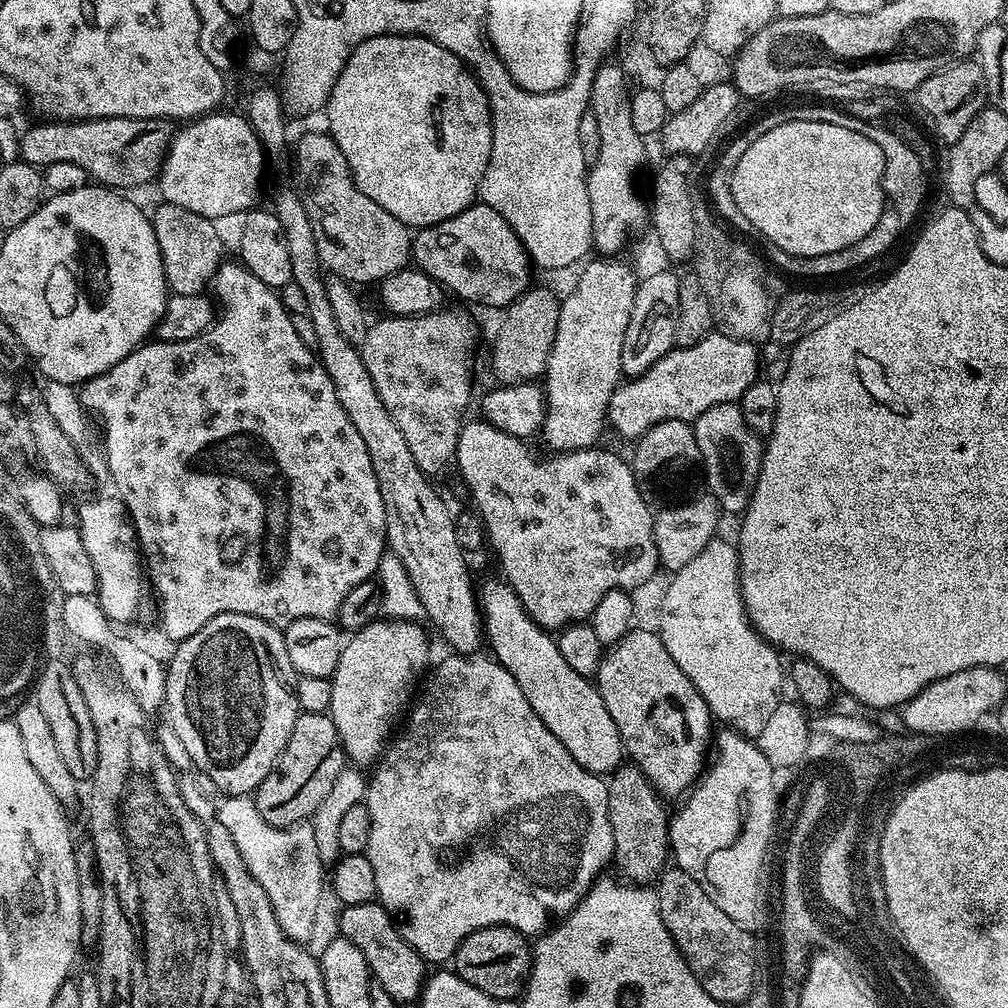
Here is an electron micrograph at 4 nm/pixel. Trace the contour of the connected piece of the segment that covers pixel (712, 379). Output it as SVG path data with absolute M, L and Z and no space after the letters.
M713 331L706 338L694 342L694 346L673 347L671 352L658 358L658 362L654 362L650 370L646 370L641 376L625 379L610 398L607 423L618 435L625 436L629 442L635 442L642 434L646 434L646 430L650 430L663 420L694 422L702 413L710 410L710 406L739 402L742 394L746 394L748 387L761 375L760 368L762 369L761 353L753 341L735 340Z

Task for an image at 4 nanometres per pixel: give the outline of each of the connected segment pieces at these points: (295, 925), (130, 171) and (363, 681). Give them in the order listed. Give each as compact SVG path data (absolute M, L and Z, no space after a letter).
M230 796L221 799L218 804L218 819L226 830L230 830L230 838L238 846L250 874L266 890L270 902L274 906L274 914L282 926L284 933L297 942L308 942L312 931L316 928L316 915L320 912L320 895L326 892L326 866L320 860L318 845L314 842L314 830L311 823L296 824L292 828L275 828L258 814L255 799L248 796Z
M52 120L40 122L19 133L20 160L43 170L54 162L74 162L97 185L113 190L128 190L155 177L164 163L164 155L172 142L174 128L166 120Z
M377 618L364 628L351 633L341 647L336 673L330 678L332 682L330 715L340 735L340 745L344 747L344 755L353 765L372 766L379 761L393 735L392 727L395 726L396 719L399 718L400 711L403 710L404 703L407 702L408 695L416 684L416 679L420 675L423 677L429 667L428 636L419 628L420 626L419 623L410 620Z

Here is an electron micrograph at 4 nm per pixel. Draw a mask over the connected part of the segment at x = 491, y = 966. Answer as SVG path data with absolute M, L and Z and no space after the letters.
M486 926L482 930L474 930L456 948L454 957L454 971L456 971L470 986L478 986L486 994L490 994L499 1000L516 1000L523 993L524 986L528 982L528 976L532 972L533 945L528 944L529 937L523 932L514 930L510 926Z

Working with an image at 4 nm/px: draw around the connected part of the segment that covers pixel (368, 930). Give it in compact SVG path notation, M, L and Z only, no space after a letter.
M379 902L371 904L350 904L339 909L340 912L340 932L343 939L354 942L358 950L368 963L368 970L371 979L390 998L397 1002L412 1000L421 995L426 979L426 961L415 952L408 943L400 937L400 930L396 927L393 919L389 916L384 905Z

